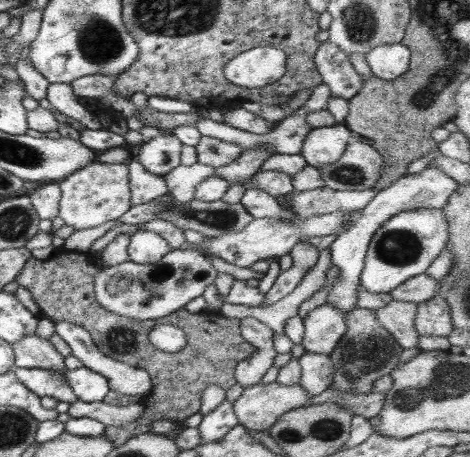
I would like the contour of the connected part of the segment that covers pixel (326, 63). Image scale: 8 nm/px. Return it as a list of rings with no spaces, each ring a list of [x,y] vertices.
[[[329,39],[318,47],[315,65],[332,96],[349,100],[362,88],[362,75],[350,63],[349,55]]]

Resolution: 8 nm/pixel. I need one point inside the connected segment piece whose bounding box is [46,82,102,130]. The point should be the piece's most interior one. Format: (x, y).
(61, 96)

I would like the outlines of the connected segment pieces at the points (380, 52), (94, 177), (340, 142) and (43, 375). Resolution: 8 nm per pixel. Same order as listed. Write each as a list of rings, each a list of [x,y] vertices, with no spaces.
[[[379,44],[366,54],[366,60],[376,76],[382,80],[394,80],[409,67],[411,50],[404,44]]]
[[[94,161],[59,181],[61,199],[60,217],[66,225],[77,228],[94,228],[94,226],[117,220],[133,204],[129,187],[129,165],[127,163],[106,164]]]
[[[345,124],[312,127],[304,139],[301,155],[308,165],[322,168],[325,164],[336,162],[352,139],[351,130]]]
[[[14,367],[13,372],[21,384],[38,396],[51,396],[74,404],[79,398],[69,387],[64,373],[54,370]]]

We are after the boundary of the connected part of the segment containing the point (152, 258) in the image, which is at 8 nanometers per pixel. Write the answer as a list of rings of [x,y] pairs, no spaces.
[[[140,230],[131,235],[127,251],[129,260],[136,264],[154,264],[170,249],[167,240],[156,232]]]

